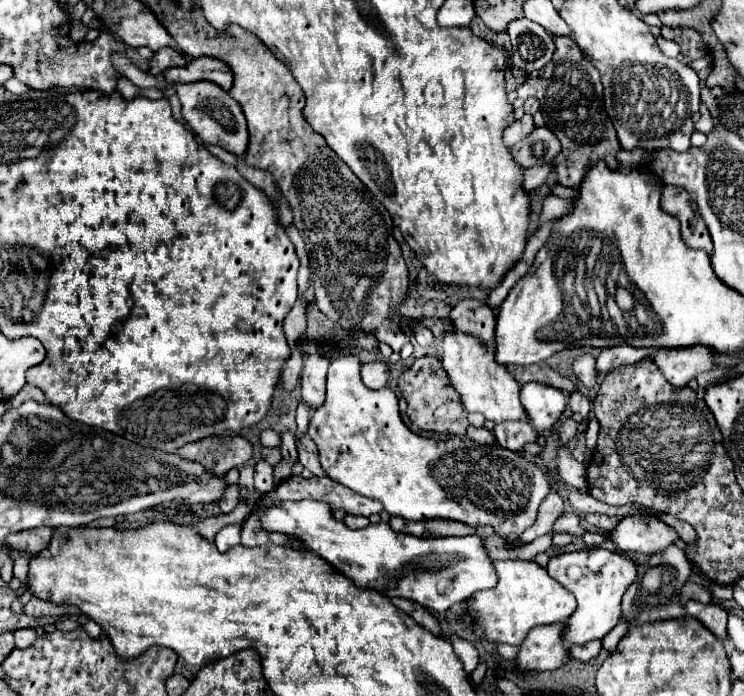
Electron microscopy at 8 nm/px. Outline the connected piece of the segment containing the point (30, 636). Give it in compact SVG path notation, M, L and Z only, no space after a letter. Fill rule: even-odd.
M17 629L15 633L15 647L29 647L29 645L33 645L33 641L35 641L35 637L37 637L37 631L35 629Z

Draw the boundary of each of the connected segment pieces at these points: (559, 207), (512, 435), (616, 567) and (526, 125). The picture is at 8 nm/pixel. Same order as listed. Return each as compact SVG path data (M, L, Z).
M549 195L545 199L545 203L543 203L543 211L541 211L539 223L545 223L549 219L555 219L557 215L563 215L563 213L573 211L573 205L575 205L575 201L571 201L571 199L561 199L561 197Z
M515 421L515 423L499 423L499 425L493 427L491 433L495 435L497 445L507 447L511 451L521 451L527 443L533 443L537 439L533 425L531 423L521 425L519 421Z
M601 547L551 557L547 571L577 599L577 609L565 621L565 627L561 633L563 641L569 645L583 645L593 639L603 639L619 623L621 597L625 589L631 585L631 581L635 581L635 575L637 575L637 567L629 559L629 555L625 553L619 555Z
M525 113L519 121L515 121L513 125L509 125L509 129L505 129L503 141L505 141L505 145L511 145L513 147L517 141L521 141L523 137L527 137L533 129L535 129L533 117L529 113Z

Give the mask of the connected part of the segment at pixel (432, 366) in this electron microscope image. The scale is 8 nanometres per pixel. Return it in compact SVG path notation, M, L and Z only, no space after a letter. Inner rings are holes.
M421 357L411 365L409 371L399 377L399 389L407 401L407 417L419 429L437 433L465 433L467 413L463 413L457 401L457 393L451 389L443 371L445 369L441 367L441 361L435 357Z

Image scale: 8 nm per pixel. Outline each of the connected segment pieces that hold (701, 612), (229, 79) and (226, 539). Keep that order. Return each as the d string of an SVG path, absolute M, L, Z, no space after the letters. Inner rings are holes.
M689 599L685 603L685 609L691 617L699 619L709 631L713 631L719 639L725 641L725 621L727 621L727 613L715 605L715 603L709 603L709 605L703 605L695 599Z
M199 57L189 61L185 67L173 67L163 73L167 81L181 81L181 83L191 83L191 81L213 81L221 89L229 91L233 87L233 71L229 65L221 59L215 57Z
M227 525L215 535L215 545L221 553L239 545L239 529L241 529L241 525Z

